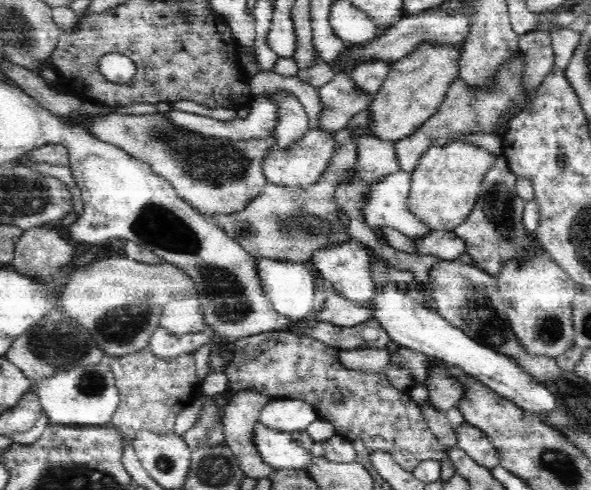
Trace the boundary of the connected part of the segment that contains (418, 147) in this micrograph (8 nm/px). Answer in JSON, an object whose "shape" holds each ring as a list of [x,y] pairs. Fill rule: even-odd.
{"shape":[[[519,51],[513,59],[509,59],[507,63],[499,67],[495,75],[495,87],[491,91],[474,89],[458,78],[449,87],[439,110],[418,131],[395,142],[399,169],[407,172],[415,171],[425,151],[433,146],[444,146],[451,143],[457,133],[460,135],[473,135],[473,133],[501,135],[501,133],[495,133],[495,129],[500,125],[502,118],[513,103],[519,103],[521,99],[525,99],[526,90],[523,88],[525,69],[526,60]]]}

